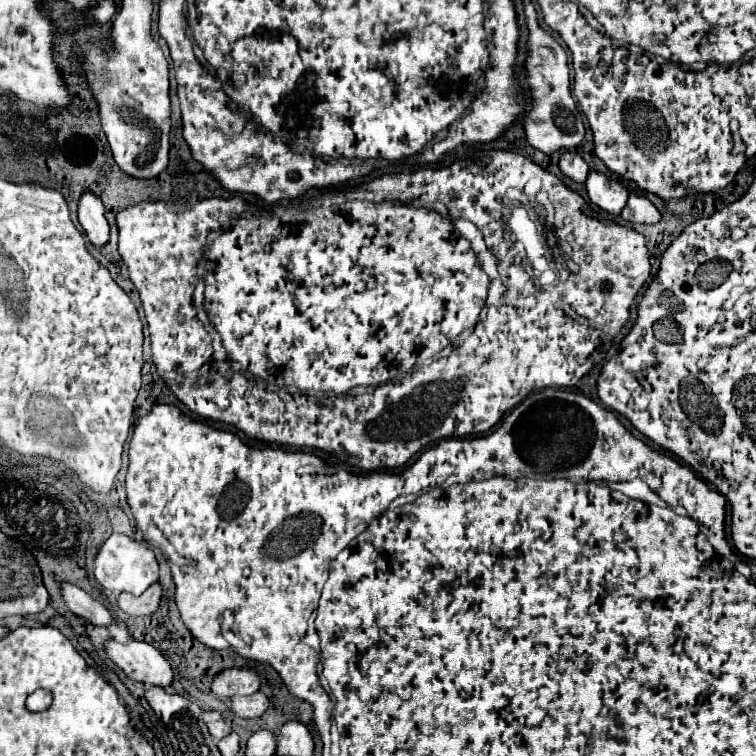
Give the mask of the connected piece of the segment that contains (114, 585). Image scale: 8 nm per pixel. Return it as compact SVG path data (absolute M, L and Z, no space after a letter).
M111 534L95 558L95 580L109 596L117 596L121 592L131 592L139 596L147 590L147 586L151 586L157 580L157 576L159 564L155 560L153 550L127 534Z

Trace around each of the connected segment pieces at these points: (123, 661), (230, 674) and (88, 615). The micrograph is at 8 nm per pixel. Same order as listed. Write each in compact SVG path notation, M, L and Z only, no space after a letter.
M133 640L131 644L109 642L107 644L109 658L133 680L143 682L147 686L167 688L173 682L173 670L163 654L151 644Z
M227 668L219 672L211 684L211 692L223 700L229 700L237 694L253 694L259 690L259 676L253 670L245 668Z
M61 584L61 592L63 592L63 602L81 618L89 620L91 624L95 626L103 626L103 628L109 628L115 618L111 616L109 608L95 600L93 596L89 596L85 590L73 586L73 584Z

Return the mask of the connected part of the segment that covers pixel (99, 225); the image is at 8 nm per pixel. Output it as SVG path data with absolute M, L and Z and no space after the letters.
M85 192L79 200L77 216L89 242L97 248L103 248L109 242L109 224L105 220L101 198L97 198L93 192Z

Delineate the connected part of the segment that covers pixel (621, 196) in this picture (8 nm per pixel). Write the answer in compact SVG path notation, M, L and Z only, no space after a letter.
M589 172L585 188L589 200L613 216L621 214L629 198L629 190L621 182L611 180L599 172Z

